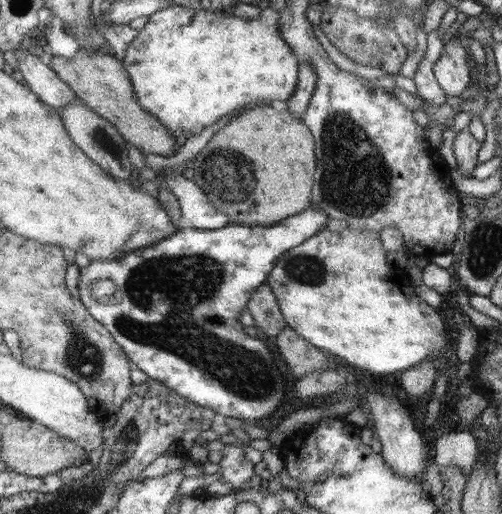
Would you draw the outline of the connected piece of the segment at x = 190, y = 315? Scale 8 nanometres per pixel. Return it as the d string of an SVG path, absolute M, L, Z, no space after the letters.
M309 206L305 211L299 212L296 216L279 220L279 223L269 226L231 224L217 230L202 230L183 225L182 229L178 230L173 236L169 236L167 240L161 240L157 244L149 244L149 248L139 248L129 251L127 255L121 255L121 258L117 259L91 260L89 266L80 268L81 276L79 276L78 282L79 296L81 296L85 308L119 342L121 349L127 353L132 364L143 370L151 379L161 381L175 392L180 393L181 397L193 401L195 404L216 410L217 414L222 414L224 417L232 416L253 423L256 420L267 418L271 412L275 412L285 402L287 382L281 376L281 372L277 370L277 366L273 364L271 350L265 346L265 342L261 342L257 338L251 338L251 336L247 336L243 332L243 326L237 322L239 312L243 310L243 306L247 304L247 300L252 298L252 295L256 292L256 288L265 284L281 256L289 249L303 244L305 240L312 239L321 230L327 229L328 219L329 217L321 209Z

